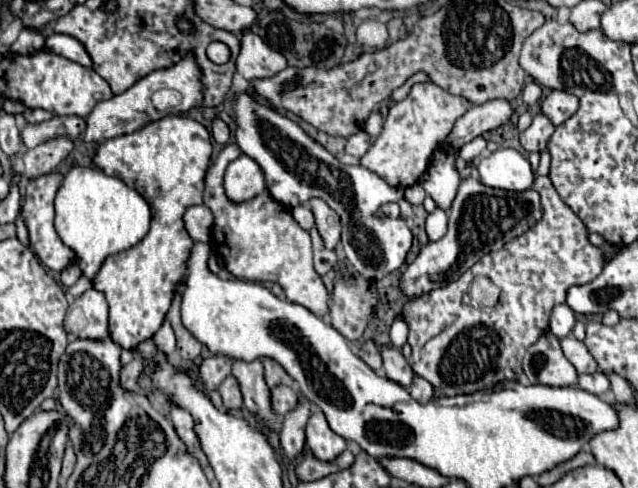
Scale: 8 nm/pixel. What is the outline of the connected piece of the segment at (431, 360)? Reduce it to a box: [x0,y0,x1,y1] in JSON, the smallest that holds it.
[402,177,604,395]

